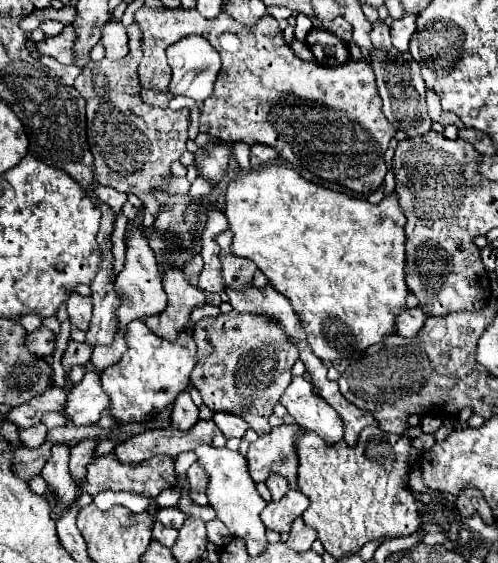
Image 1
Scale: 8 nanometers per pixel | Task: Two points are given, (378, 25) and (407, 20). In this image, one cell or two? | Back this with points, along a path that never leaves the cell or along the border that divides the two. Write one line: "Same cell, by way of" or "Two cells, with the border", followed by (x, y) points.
Two cells, with the border (391, 28), (393, 50)

